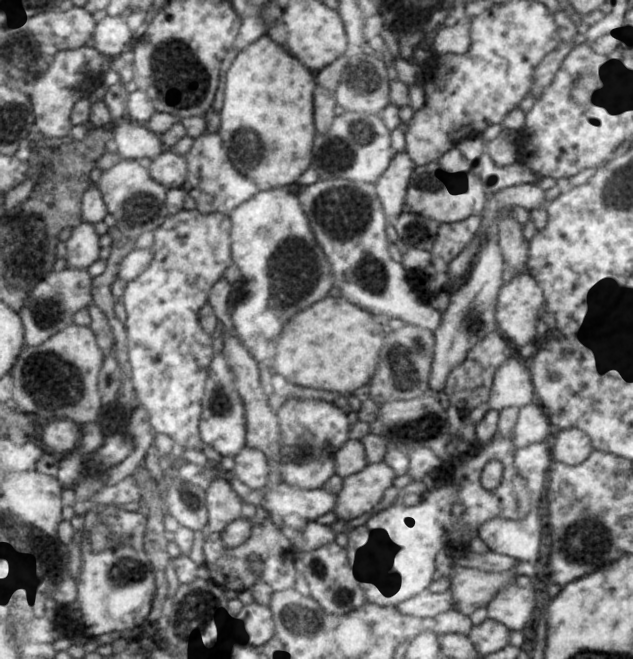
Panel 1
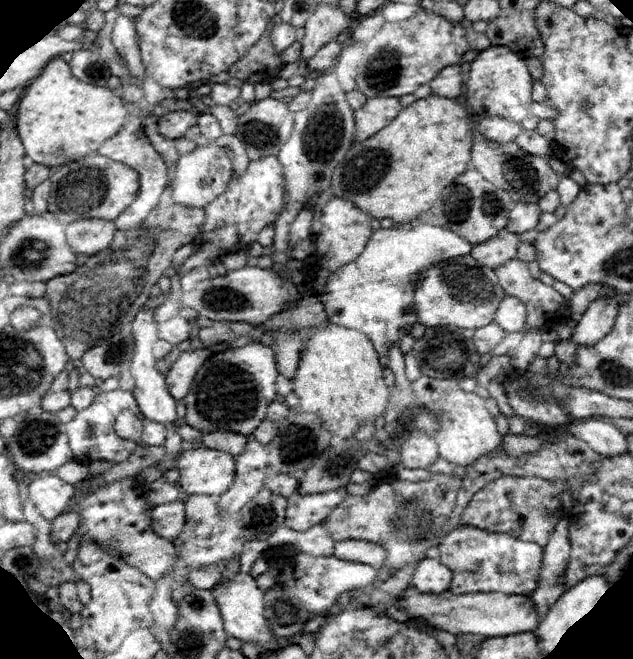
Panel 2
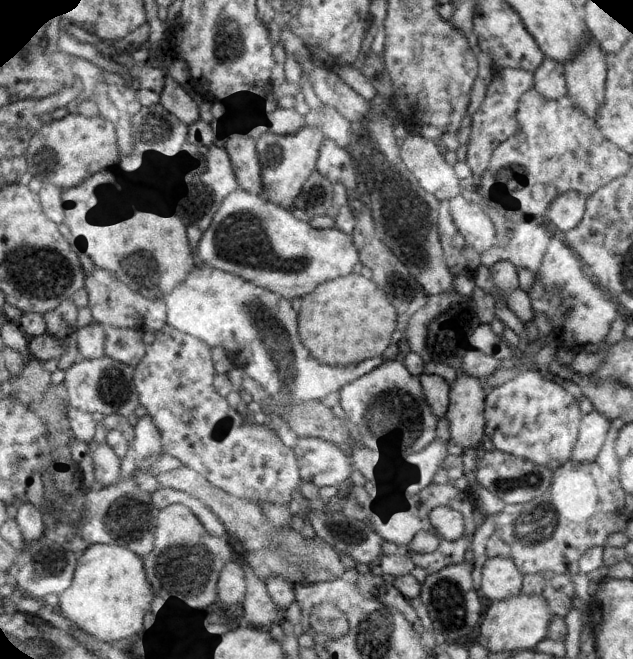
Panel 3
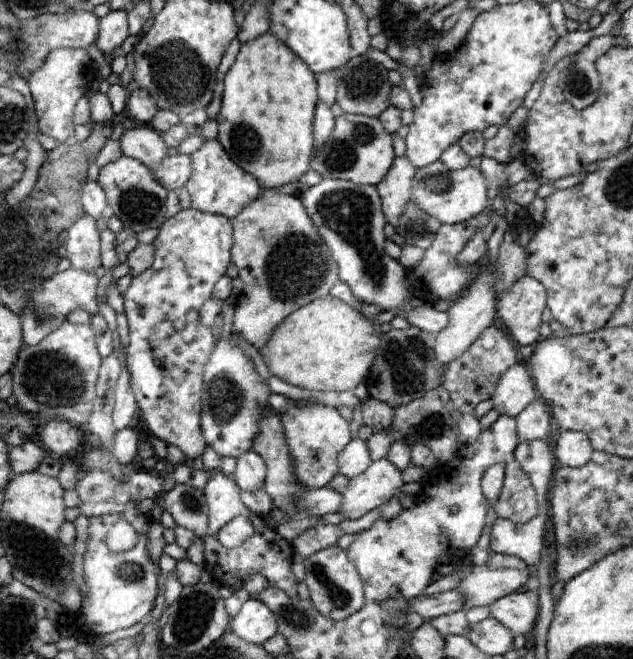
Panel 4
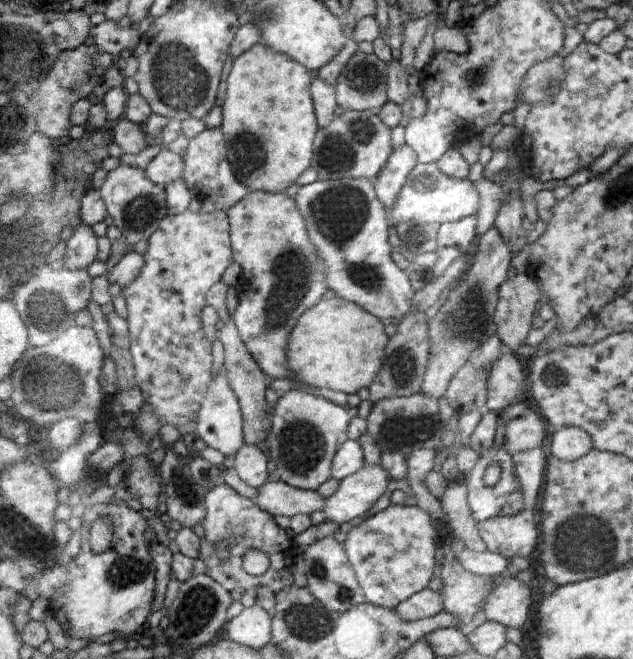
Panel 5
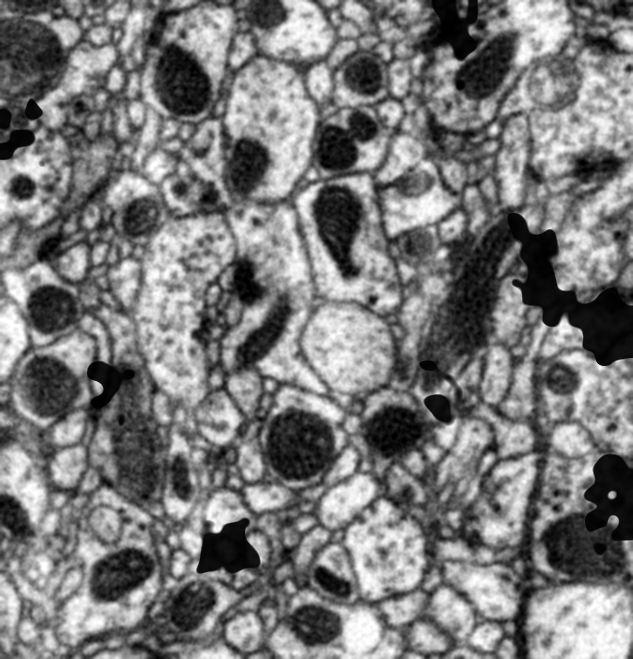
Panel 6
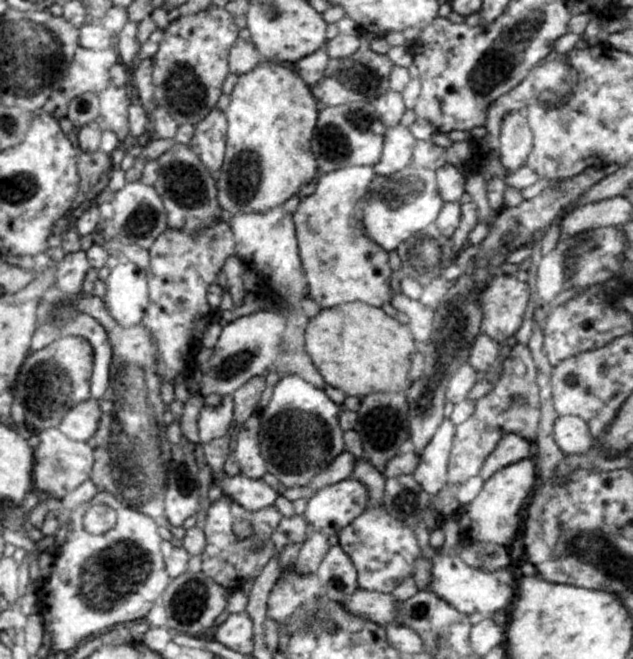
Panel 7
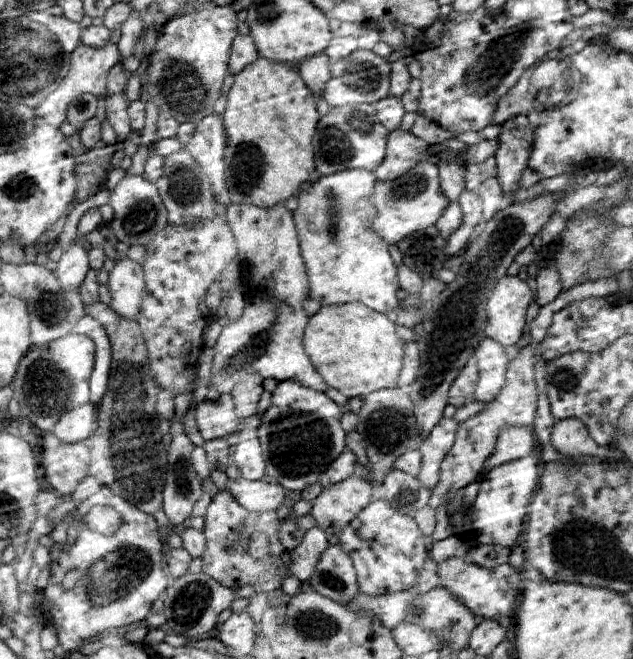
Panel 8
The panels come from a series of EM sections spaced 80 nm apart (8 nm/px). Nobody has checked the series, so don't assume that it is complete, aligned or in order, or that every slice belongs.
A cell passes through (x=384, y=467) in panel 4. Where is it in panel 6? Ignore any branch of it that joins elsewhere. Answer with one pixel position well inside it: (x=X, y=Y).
(x=342, y=503)

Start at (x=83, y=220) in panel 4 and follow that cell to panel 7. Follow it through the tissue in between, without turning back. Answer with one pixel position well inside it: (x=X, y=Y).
(x=73, y=271)

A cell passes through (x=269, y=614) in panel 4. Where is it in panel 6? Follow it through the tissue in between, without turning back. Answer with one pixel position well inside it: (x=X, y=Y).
(x=245, y=632)

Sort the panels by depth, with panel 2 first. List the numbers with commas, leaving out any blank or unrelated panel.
2, 7, 8, 6, 3, 5, 1, 4

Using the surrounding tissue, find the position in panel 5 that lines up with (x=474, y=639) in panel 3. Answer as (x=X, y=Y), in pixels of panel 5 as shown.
(x=184, y=651)

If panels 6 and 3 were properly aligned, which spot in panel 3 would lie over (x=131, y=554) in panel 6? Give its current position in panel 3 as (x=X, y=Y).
(x=366, y=616)

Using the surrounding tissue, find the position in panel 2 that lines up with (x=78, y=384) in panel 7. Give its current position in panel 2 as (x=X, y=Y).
(x=106, y=206)

